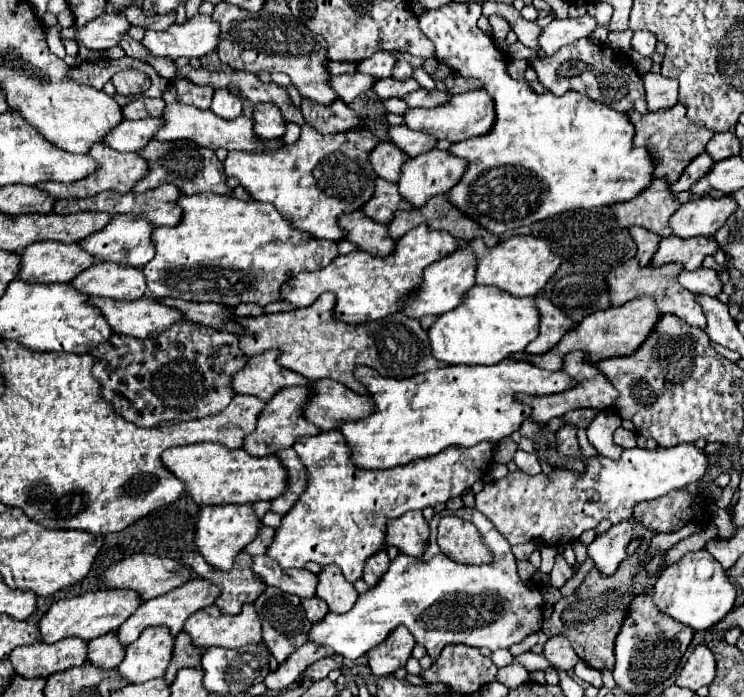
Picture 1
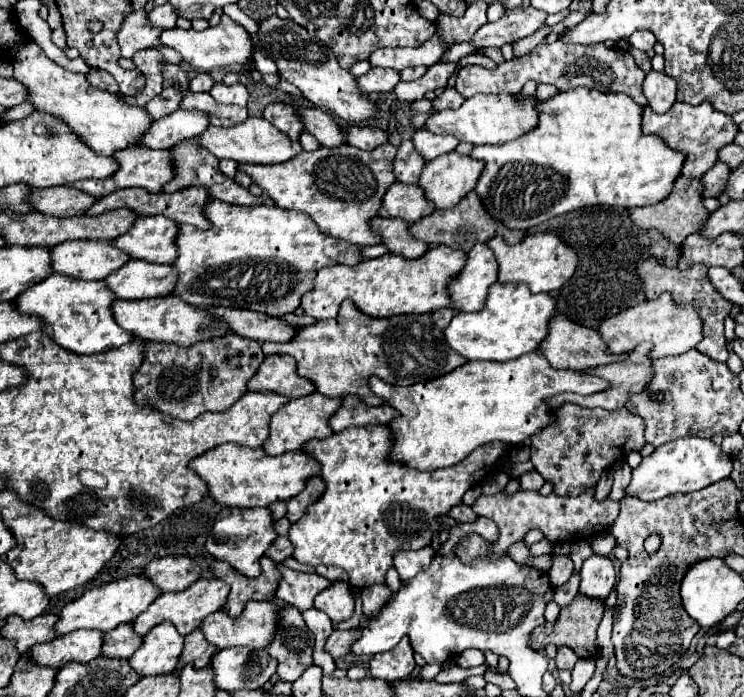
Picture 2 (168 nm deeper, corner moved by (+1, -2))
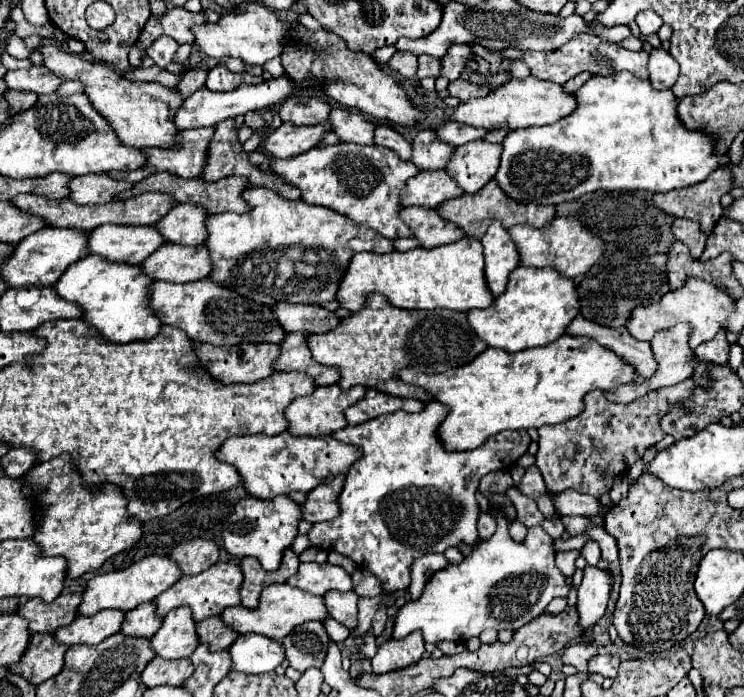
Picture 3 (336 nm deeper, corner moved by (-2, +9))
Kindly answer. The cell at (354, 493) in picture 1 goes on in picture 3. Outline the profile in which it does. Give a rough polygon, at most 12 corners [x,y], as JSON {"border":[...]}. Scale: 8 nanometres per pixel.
{"border":[[446,407],[332,433],[362,457],[308,539],[384,591],[478,539],[476,489],[526,431],[448,453]]}

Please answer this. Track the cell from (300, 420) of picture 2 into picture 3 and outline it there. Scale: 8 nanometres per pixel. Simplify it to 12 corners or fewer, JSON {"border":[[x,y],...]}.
{"border":[[338,385],[316,387],[284,411],[288,433],[330,435],[346,427],[346,401],[364,387],[344,393]]}

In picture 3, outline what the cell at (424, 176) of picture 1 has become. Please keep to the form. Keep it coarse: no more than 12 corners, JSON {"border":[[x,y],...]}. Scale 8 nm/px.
{"border":[[502,145],[454,149],[446,173],[476,193],[500,165]]}

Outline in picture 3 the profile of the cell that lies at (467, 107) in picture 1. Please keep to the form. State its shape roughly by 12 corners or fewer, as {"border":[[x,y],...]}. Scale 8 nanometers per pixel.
{"border":[[510,79],[452,111],[482,129],[550,125],[576,101],[560,85]]}

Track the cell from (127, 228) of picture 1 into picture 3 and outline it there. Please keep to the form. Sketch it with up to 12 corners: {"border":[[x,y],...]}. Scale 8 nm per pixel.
{"border":[[178,203],[154,227],[168,243],[202,245],[204,209]]}

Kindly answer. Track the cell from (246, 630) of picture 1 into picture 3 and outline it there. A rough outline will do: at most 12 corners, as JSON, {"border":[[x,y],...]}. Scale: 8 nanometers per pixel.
{"border":[[288,583],[264,587],[256,609],[226,607],[236,633],[276,641],[328,617],[322,597]]}

